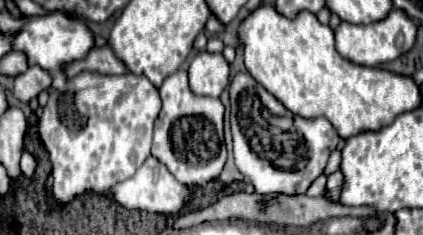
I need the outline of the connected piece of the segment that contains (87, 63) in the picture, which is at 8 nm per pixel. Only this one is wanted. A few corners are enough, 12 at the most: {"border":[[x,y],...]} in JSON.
{"border":[[92,47],[84,59],[62,67],[66,77],[80,71],[126,73],[112,47]]}

